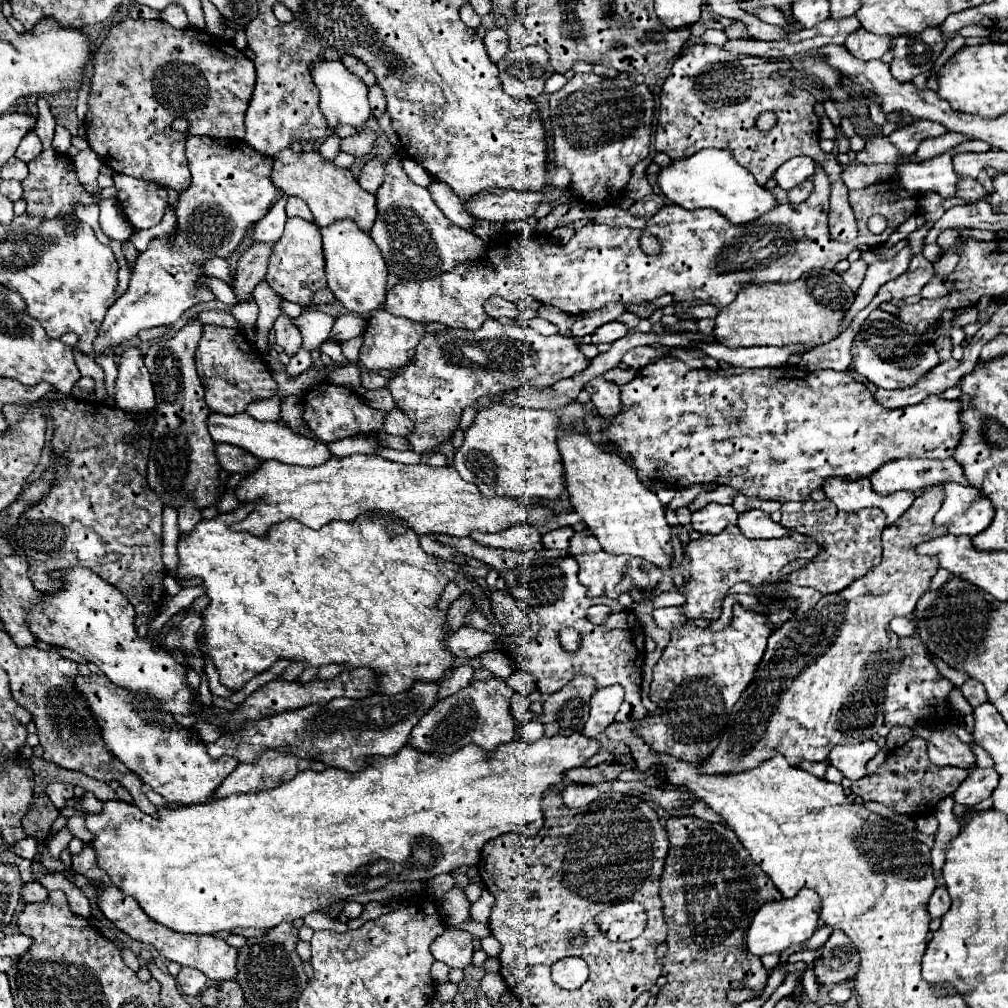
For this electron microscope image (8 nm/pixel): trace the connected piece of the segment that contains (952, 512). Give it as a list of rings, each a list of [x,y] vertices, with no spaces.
[[[940,482],[936,486],[944,490],[944,502],[934,516],[936,526],[966,536],[976,536],[988,528],[994,518],[994,508],[986,496],[972,486],[962,486],[958,482]]]

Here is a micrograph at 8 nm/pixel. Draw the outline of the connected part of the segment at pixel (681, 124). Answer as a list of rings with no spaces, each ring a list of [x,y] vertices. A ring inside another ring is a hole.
[[[706,44],[688,46],[674,60],[670,76],[666,78],[662,92],[660,92],[660,116],[658,116],[658,124],[656,124],[656,150],[668,154],[672,160],[684,160],[704,148],[724,148],[724,150],[732,152],[736,162],[740,166],[744,166],[750,174],[754,174],[756,182],[762,186],[766,184],[768,178],[772,178],[774,170],[782,162],[786,162],[794,156],[810,156],[816,162],[820,162],[824,166],[824,170],[828,172],[830,180],[834,180],[842,172],[842,166],[834,160],[832,154],[830,154],[830,160],[824,162],[828,158],[828,154],[822,152],[818,146],[820,120],[814,114],[816,98],[808,90],[796,90],[790,84],[792,80],[772,80],[770,74],[776,72],[778,68],[780,66],[776,66],[776,62],[752,58],[752,56],[738,56],[738,58],[730,58],[730,56],[722,58],[720,56],[720,58],[716,58],[714,46],[706,46]],[[762,112],[776,114],[776,126],[768,132],[762,132],[756,128],[756,118]]]

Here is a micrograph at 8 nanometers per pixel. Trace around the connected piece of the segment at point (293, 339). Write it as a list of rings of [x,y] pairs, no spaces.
[[[280,314],[280,318],[274,324],[274,340],[278,346],[284,348],[286,354],[296,354],[300,344],[302,344],[302,334],[300,330],[292,324],[292,318],[288,314]]]

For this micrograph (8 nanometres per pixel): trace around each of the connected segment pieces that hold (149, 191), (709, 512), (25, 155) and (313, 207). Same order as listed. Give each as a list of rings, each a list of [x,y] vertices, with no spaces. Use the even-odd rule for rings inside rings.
[[[114,174],[114,186],[118,190],[118,206],[134,230],[146,230],[160,224],[168,204],[162,186],[124,174]]]
[[[710,502],[708,506],[692,514],[692,528],[700,534],[718,534],[720,530],[724,530],[724,526],[736,524],[738,516],[740,514],[734,510],[732,504]]]
[[[30,130],[30,132],[22,138],[22,142],[20,142],[20,146],[18,146],[18,150],[16,150],[16,158],[24,160],[24,162],[30,162],[30,160],[34,160],[40,152],[42,152],[42,142],[40,142],[40,138],[36,136],[36,132]]]
[[[290,148],[278,152],[274,156],[272,182],[274,182],[276,188],[282,188],[284,194],[302,198],[308,204],[308,208],[314,216],[314,222],[320,228],[330,226],[332,222],[348,218],[348,220],[356,222],[356,226],[362,232],[370,234],[372,224],[376,220],[376,198],[374,198],[374,194],[362,190],[358,180],[352,176],[350,170],[334,168],[334,164],[324,162],[318,152],[294,154]]]

